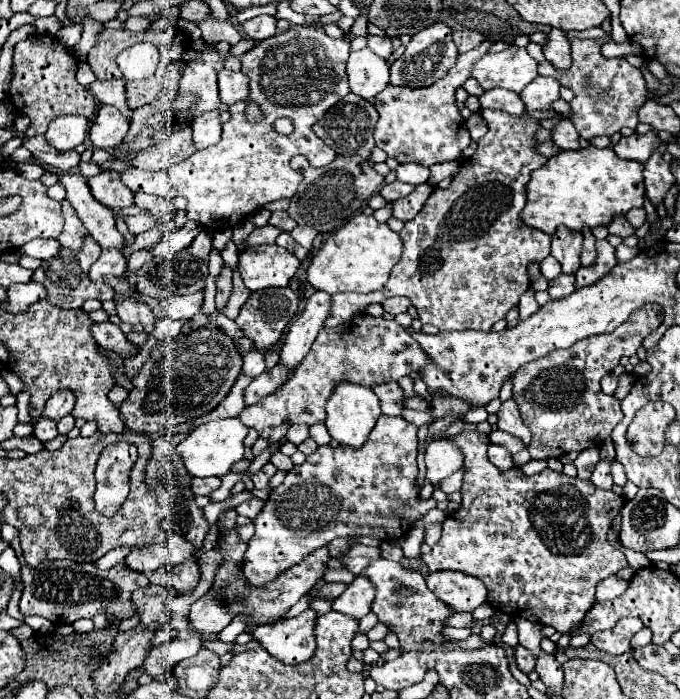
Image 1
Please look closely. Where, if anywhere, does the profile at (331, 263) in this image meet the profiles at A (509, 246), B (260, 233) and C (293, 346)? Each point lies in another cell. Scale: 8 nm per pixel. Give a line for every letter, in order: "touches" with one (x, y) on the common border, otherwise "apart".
A: touches (383, 284)
B: apart
C: touches (324, 292)

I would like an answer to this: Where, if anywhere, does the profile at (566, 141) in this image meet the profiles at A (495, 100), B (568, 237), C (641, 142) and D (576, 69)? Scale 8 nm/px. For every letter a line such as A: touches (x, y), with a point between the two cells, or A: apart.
A: apart
B: apart
C: apart
D: touches (574, 126)

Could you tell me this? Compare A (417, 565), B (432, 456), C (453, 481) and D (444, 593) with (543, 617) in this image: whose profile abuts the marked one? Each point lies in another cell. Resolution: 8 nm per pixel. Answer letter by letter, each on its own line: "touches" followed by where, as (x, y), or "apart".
A: touches (425, 563)
B: touches (460, 450)
C: touches (462, 477)
D: touches (467, 575)

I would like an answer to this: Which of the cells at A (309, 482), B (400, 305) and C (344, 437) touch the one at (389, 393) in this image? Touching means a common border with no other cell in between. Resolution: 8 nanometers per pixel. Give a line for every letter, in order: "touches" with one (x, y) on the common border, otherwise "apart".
A: touches (390, 415)
B: apart
C: touches (378, 398)

